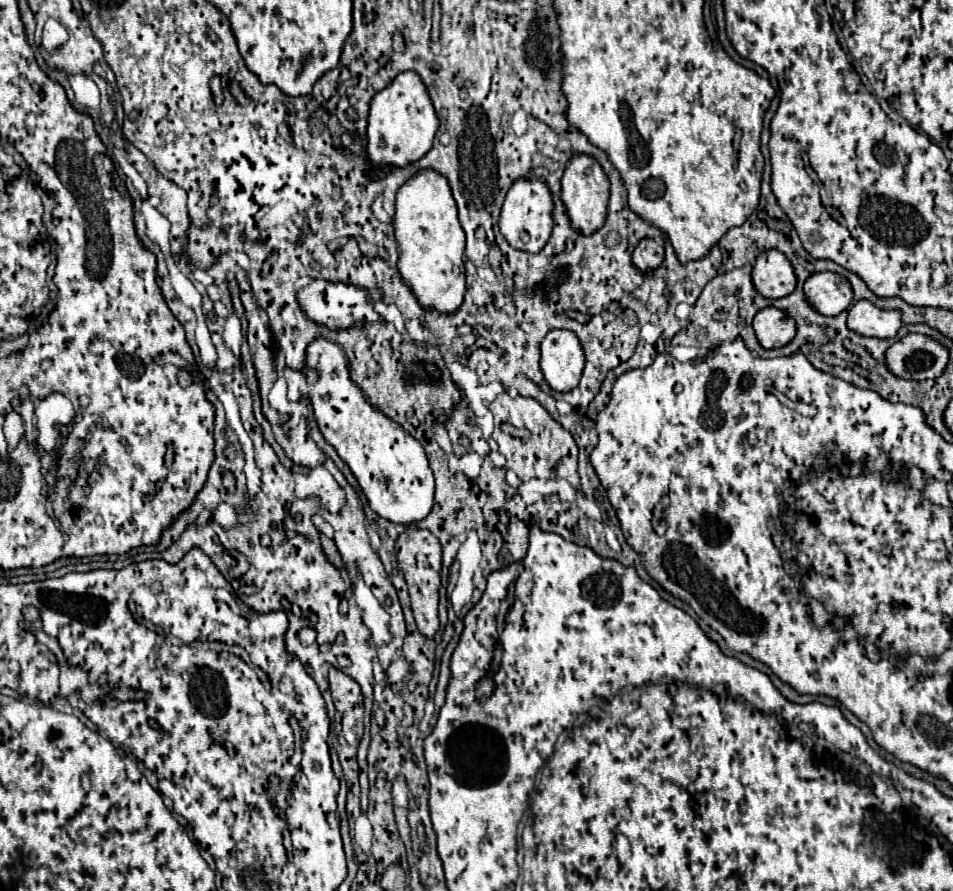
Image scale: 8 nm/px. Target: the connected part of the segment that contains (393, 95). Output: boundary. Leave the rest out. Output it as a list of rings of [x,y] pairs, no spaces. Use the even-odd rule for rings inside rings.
[[[414,72],[398,74],[392,84],[378,92],[370,102],[370,118],[366,130],[366,160],[370,178],[382,178],[388,166],[404,168],[412,162],[418,162],[432,148],[436,130],[438,118],[420,76]],[[380,140],[386,142],[386,148],[380,148]]]

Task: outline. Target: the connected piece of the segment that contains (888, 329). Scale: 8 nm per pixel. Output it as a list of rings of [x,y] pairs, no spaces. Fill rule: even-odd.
[[[856,300],[848,310],[848,328],[872,338],[894,338],[902,326],[900,310],[882,310],[868,300]]]

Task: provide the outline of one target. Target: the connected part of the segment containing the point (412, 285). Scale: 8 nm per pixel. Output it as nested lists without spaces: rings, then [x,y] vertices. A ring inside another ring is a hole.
[[[424,170],[412,180],[408,180],[396,194],[396,214],[394,214],[394,236],[400,250],[398,272],[404,284],[412,290],[414,298],[424,310],[434,310],[440,314],[454,314],[464,302],[464,230],[458,222],[458,208],[452,198],[448,180],[434,170]]]

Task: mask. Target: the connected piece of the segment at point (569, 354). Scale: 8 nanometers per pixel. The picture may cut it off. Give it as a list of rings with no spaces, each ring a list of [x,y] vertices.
[[[550,330],[540,344],[540,370],[556,392],[570,392],[578,386],[584,368],[584,350],[570,330]]]

